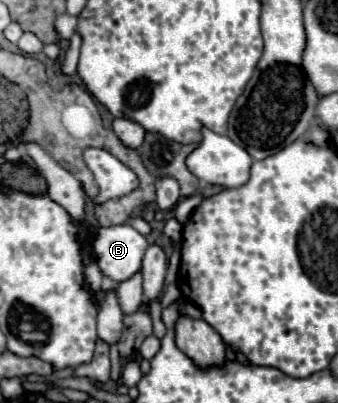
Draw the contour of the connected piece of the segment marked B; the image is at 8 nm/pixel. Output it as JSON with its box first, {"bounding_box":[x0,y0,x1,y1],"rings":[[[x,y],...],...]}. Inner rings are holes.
{"bounding_box":[92,224,148,282],"rings":[[[130,224],[102,228],[92,236],[92,256],[104,276],[112,282],[124,282],[140,270],[148,240]]]}

